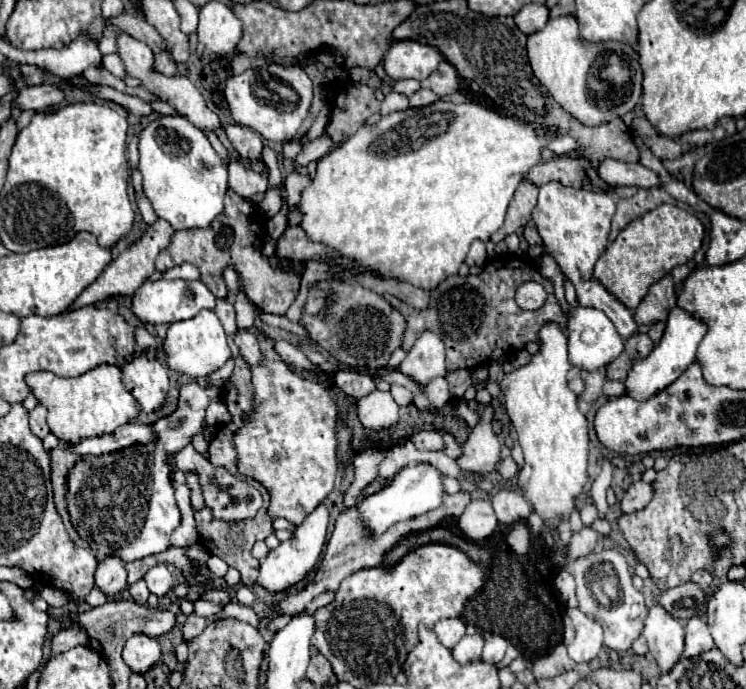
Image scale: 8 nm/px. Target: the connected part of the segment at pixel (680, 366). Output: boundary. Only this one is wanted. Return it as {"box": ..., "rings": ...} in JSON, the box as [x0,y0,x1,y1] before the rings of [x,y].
{"box":[623,308,707,400],"rings":[[[673,308],[669,312],[661,342],[653,348],[653,352],[649,356],[633,362],[633,366],[627,374],[627,380],[623,382],[625,396],[631,396],[633,400],[649,400],[651,396],[657,396],[663,388],[669,388],[685,372],[685,368],[695,360],[697,346],[703,340],[705,332],[707,332],[707,326],[701,320],[693,318],[691,314],[687,314],[681,308]]]}

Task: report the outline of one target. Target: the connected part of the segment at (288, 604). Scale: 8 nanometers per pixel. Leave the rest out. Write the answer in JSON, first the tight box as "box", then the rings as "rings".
{"box":[273,492,471,616],"rings":[[[459,492],[459,494],[455,494],[455,496],[449,496],[449,494],[447,494],[445,500],[443,500],[445,506],[441,506],[441,508],[437,508],[437,510],[433,510],[433,512],[427,512],[427,514],[423,514],[423,516],[417,516],[417,518],[413,518],[413,520],[395,524],[387,534],[383,534],[383,536],[379,536],[379,538],[375,538],[375,540],[367,540],[367,538],[365,538],[365,530],[363,530],[361,524],[359,524],[359,512],[357,512],[357,508],[351,508],[351,510],[341,512],[339,518],[337,518],[335,530],[333,530],[333,534],[331,534],[331,538],[329,538],[329,542],[327,542],[327,548],[325,548],[323,560],[321,560],[321,564],[319,564],[319,570],[315,572],[315,580],[307,582],[303,590],[293,592],[293,594],[281,598],[279,602],[275,602],[275,604],[273,604],[275,614],[277,614],[277,616],[293,616],[293,614],[305,610],[307,604],[309,604],[317,594],[321,594],[321,592],[325,592],[325,590],[337,590],[339,584],[341,584],[341,580],[343,580],[345,576],[349,576],[351,572],[355,572],[355,570],[369,568],[369,566],[379,566],[381,560],[383,560],[383,554],[389,552],[401,538],[405,538],[407,534],[413,534],[413,532],[423,532],[423,530],[435,528],[435,526],[449,514],[449,508],[455,508],[455,504],[463,504],[463,508],[465,508],[465,506],[469,504],[469,500],[471,500],[471,494],[469,494],[469,492]]]}

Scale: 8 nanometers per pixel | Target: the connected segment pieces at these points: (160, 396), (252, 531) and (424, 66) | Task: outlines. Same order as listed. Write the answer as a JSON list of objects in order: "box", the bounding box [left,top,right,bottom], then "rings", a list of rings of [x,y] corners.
[{"box":[121,356,169,414],"rings":[[[135,356],[133,362],[127,364],[121,372],[127,390],[141,404],[143,412],[151,414],[165,406],[165,396],[169,392],[169,378],[159,360]]]},{"box":[195,500,273,586],"rings":[[[267,500],[261,508],[261,512],[251,518],[251,520],[235,520],[235,524],[223,524],[223,520],[215,520],[215,516],[211,516],[211,510],[205,510],[205,506],[201,510],[195,510],[195,522],[197,522],[197,532],[201,536],[201,544],[215,556],[223,558],[229,566],[237,568],[241,572],[241,582],[245,586],[251,586],[257,582],[259,576],[259,560],[251,556],[251,548],[257,540],[263,540],[265,536],[269,536],[273,532],[271,526],[271,518],[267,516]]]},{"box":[383,40,443,80],"rings":[[[401,40],[389,48],[383,66],[387,76],[393,80],[425,80],[439,66],[441,60],[443,56],[437,48],[419,44],[415,40]]]}]

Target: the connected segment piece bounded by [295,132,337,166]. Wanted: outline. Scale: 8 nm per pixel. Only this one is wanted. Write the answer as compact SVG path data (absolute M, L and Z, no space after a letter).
M327 132L325 134L321 134L319 138L315 138L315 140L311 140L311 142L307 142L307 144L303 144L303 150L299 152L299 156L295 158L295 162L299 164L299 166L307 166L309 162L313 162L313 160L319 160L319 158L325 158L325 156L329 156L333 150L335 150L335 140L331 140L331 136L327 136Z

